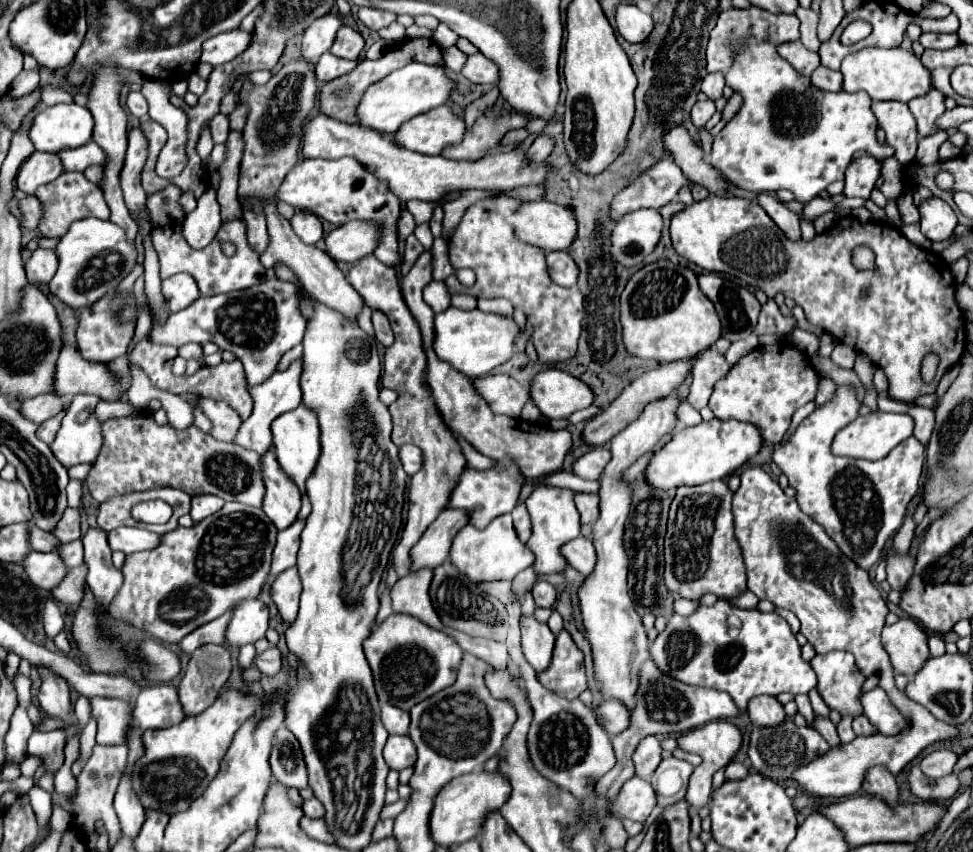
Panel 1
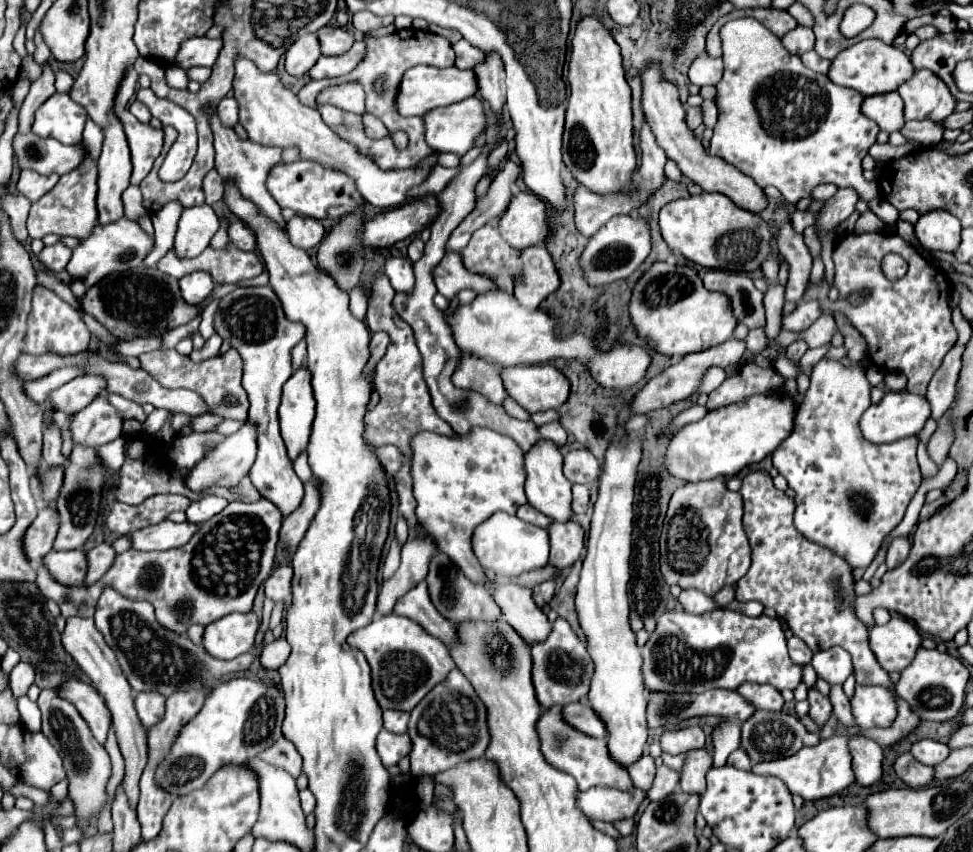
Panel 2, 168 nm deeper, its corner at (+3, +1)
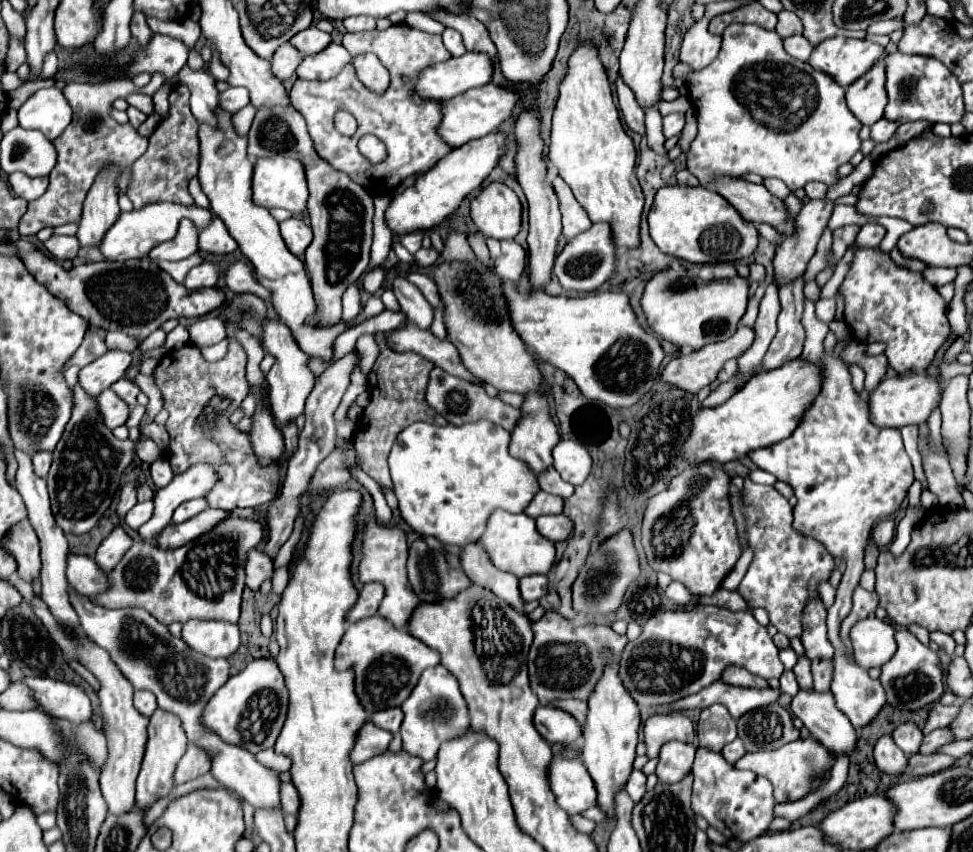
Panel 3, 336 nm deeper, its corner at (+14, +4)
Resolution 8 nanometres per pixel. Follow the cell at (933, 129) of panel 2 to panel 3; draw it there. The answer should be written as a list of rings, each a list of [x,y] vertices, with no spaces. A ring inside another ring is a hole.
[[[880,119],[876,121],[872,127],[870,127],[870,139],[880,143],[880,141],[888,141],[892,137],[892,133],[896,131],[896,123],[894,121],[886,121],[886,119]]]

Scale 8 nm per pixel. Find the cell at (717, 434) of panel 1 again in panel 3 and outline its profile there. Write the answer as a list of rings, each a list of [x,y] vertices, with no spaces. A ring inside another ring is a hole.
[[[802,357],[786,361],[778,369],[754,375],[724,405],[702,409],[692,419],[692,431],[682,441],[682,455],[694,465],[704,461],[728,463],[746,457],[750,451],[778,443],[794,433],[822,387],[822,367]]]

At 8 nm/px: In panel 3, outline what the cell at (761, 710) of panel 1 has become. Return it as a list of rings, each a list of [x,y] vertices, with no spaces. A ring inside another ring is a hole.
[[[728,667],[722,673],[722,681],[728,685],[738,685],[738,687],[768,687],[768,683],[762,677],[750,675],[744,667]]]

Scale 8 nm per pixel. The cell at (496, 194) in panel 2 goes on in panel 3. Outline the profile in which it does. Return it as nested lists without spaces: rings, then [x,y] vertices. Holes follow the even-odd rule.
[[[420,249],[416,255],[414,255],[414,261],[418,267],[432,267],[436,265],[440,259],[438,251],[436,249]]]

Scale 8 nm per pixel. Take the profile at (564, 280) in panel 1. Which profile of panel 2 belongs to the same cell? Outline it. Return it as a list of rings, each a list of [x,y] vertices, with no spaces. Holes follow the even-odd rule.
[[[531,246],[521,250],[523,260],[523,276],[515,286],[515,298],[521,306],[535,310],[541,302],[553,294],[559,286],[557,266],[553,266],[553,258],[549,258],[547,248]]]

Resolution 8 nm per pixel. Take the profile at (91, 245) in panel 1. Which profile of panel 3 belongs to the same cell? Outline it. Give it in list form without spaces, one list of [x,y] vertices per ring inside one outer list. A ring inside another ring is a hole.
[[[150,203],[146,207],[142,207],[140,211],[134,209],[130,213],[122,213],[118,217],[118,221],[114,223],[114,227],[106,233],[100,249],[102,255],[110,261],[126,261],[126,259],[142,259],[150,253],[152,247],[156,247],[158,243],[170,241],[174,239],[176,231],[178,231],[178,223],[182,219],[190,219],[198,229],[204,229],[208,223],[212,223],[214,215],[210,209],[198,207],[198,205],[190,205],[190,207],[182,207],[180,203]]]

